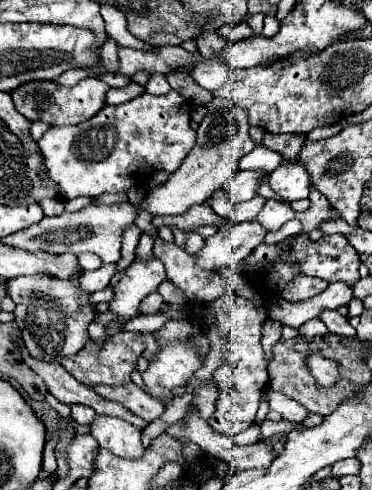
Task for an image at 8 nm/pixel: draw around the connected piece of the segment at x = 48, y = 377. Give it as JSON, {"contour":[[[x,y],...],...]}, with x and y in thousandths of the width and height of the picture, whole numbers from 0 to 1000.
{"contour":[[[65,714],[65,739],[75,739],[75,747],[124,780],[129,800],[172,824],[231,824],[242,833],[258,837],[258,845],[306,845],[317,853],[333,853],[339,861],[355,861],[371,873],[392,873],[392,861],[371,849],[360,849],[355,841],[333,837],[333,829],[280,816],[274,808],[263,808],[247,792],[215,784],[194,763],[183,763],[161,743],[129,743],[118,735],[97,735],[86,731],[70,714]]]}

